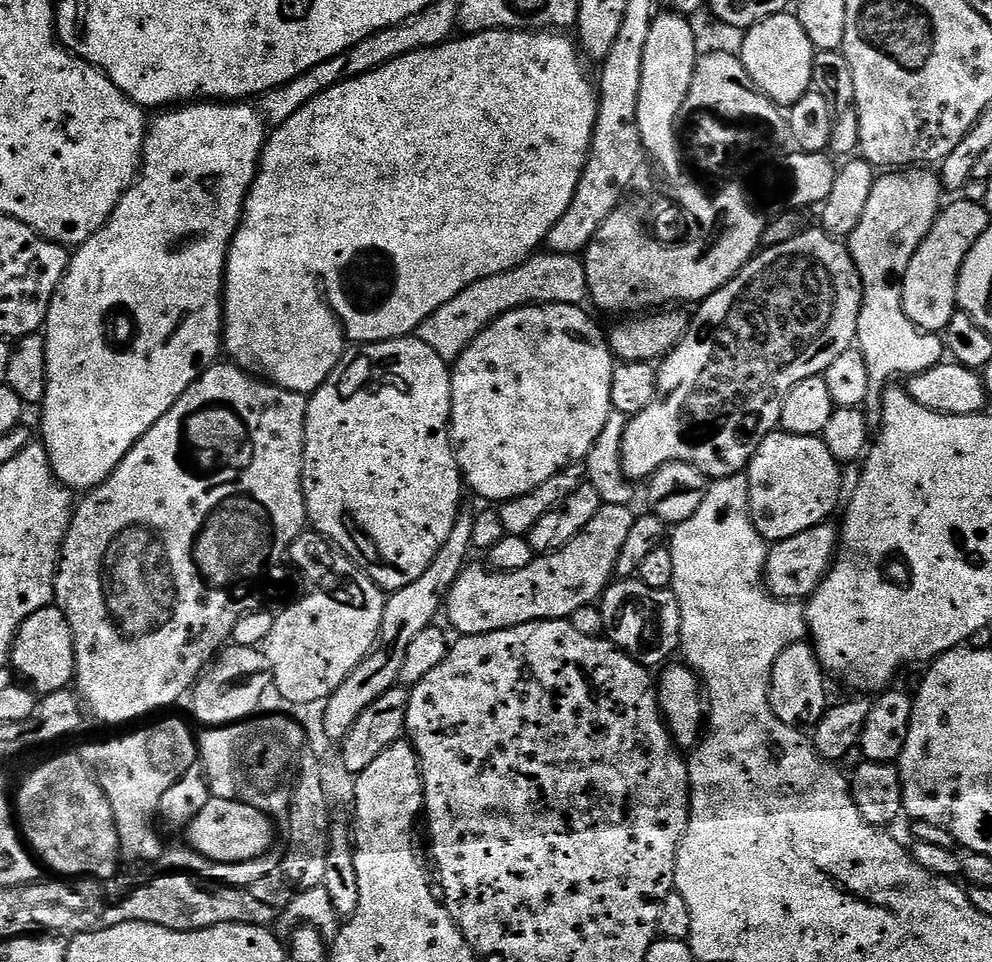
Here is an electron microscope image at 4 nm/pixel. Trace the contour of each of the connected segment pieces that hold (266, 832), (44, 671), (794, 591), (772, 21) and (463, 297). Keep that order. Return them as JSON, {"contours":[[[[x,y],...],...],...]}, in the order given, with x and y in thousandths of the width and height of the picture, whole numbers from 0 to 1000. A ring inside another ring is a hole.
{"contours":[[[[219,832],[208,834],[204,842],[189,858],[190,873],[193,885],[207,890],[211,896],[227,900],[241,900],[244,896],[263,890],[275,880],[275,853],[256,838],[241,836],[235,832]]],[[[55,630],[38,634],[38,638],[30,638],[30,642],[22,647],[12,668],[10,690],[37,720],[66,718],[77,702],[75,663],[67,638]]],[[[839,543],[823,545],[808,555],[781,562],[774,572],[774,585],[770,593],[770,610],[781,624],[814,625],[831,604],[845,573],[845,549]]],[[[793,11],[764,23],[757,31],[751,32],[750,47],[744,50],[746,62],[752,69],[756,81],[779,106],[797,110],[804,106],[819,91],[819,65],[824,51],[819,49],[813,31],[802,22],[801,16]]],[[[544,262],[532,267],[523,277],[507,282],[506,285],[495,286],[494,289],[484,290],[480,294],[466,301],[465,306],[459,307],[454,314],[444,318],[429,333],[423,337],[419,344],[420,352],[429,356],[431,360],[448,375],[457,377],[475,357],[475,352],[491,341],[493,337],[503,328],[516,324],[520,320],[535,319],[544,315],[586,317],[592,311],[593,290],[591,289],[588,271],[582,266],[563,265],[560,263]]]]}

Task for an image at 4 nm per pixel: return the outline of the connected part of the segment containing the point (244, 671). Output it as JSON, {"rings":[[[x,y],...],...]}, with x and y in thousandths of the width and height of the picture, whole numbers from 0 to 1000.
{"rings":[[[227,673],[203,700],[192,720],[197,746],[206,755],[221,755],[249,747],[261,739],[261,732],[274,713],[274,698],[265,677],[259,674]]]}

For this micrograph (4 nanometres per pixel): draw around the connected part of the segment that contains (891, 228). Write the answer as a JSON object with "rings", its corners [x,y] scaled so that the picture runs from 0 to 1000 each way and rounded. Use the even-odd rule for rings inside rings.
{"rings":[[[921,173],[914,179],[895,179],[886,182],[877,200],[876,209],[873,210],[869,230],[853,252],[870,297],[870,314],[866,322],[863,358],[873,373],[874,388],[877,389],[877,397],[881,403],[894,400],[898,396],[896,394],[903,391],[914,393],[931,388],[949,377],[954,368],[951,352],[945,346],[933,346],[923,341],[912,325],[909,314],[910,290],[916,279],[917,269],[940,238],[952,208],[949,184],[939,179],[941,179],[939,176]]]}

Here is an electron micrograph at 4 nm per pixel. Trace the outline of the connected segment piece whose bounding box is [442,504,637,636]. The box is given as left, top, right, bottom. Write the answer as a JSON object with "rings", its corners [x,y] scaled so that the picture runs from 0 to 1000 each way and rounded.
{"rings":[[[632,524],[608,525],[567,572],[540,578],[526,593],[506,595],[473,585],[446,628],[457,655],[464,661],[494,659],[543,644],[573,644],[592,628],[600,629],[621,599],[621,585],[642,537],[637,530]]]}

